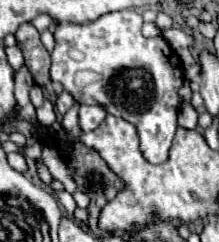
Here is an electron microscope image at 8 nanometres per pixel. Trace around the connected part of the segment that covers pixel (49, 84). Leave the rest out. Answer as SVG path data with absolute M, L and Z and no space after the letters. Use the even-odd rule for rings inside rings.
M22 24L16 32L16 40L18 46L24 54L24 62L34 78L34 82L38 86L42 86L42 90L46 92L48 100L54 100L60 92L62 92L62 84L50 80L48 68L50 68L50 54L46 52L46 48L40 42L40 34L32 24Z

